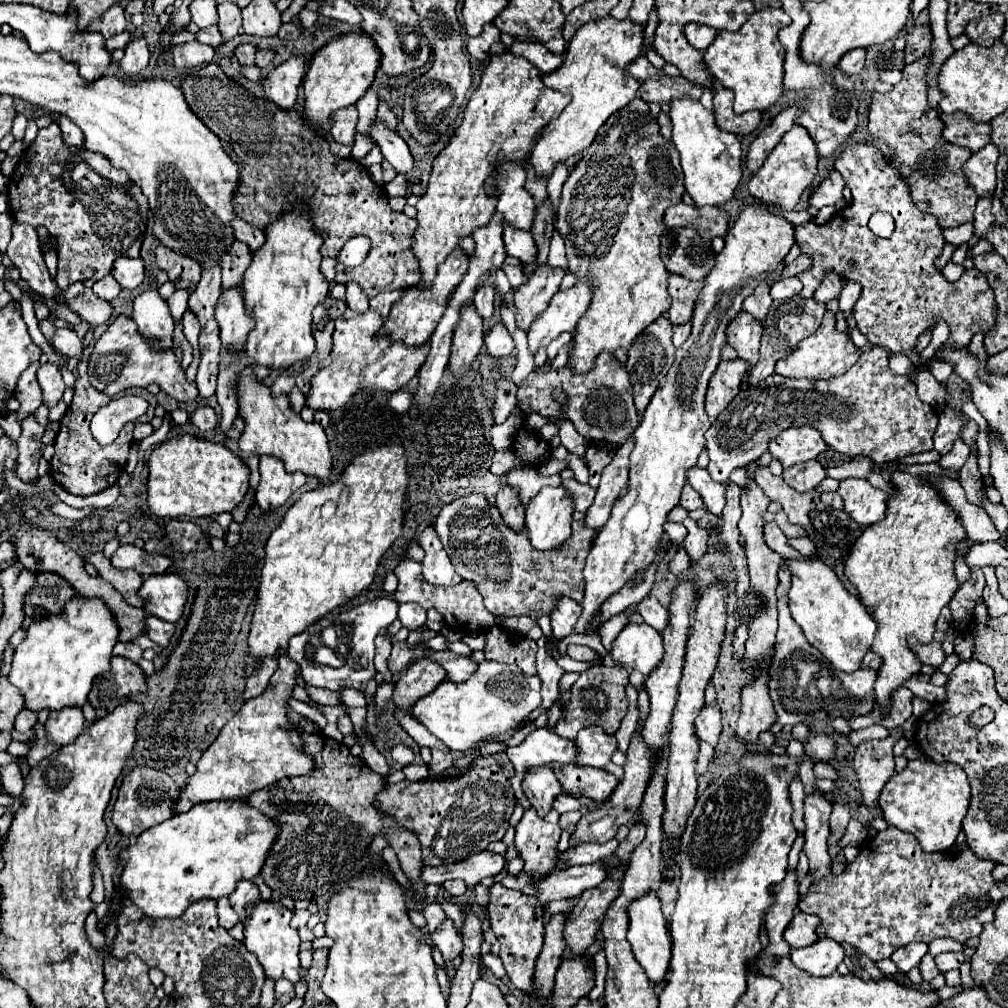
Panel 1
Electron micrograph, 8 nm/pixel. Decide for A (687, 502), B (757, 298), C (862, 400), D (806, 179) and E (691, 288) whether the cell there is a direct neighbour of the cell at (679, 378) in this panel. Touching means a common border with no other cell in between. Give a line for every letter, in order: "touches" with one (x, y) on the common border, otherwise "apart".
A: touches (681, 493)
B: touches (751, 293)
C: touches (705, 433)
D: touches (764, 200)
E: touches (696, 300)

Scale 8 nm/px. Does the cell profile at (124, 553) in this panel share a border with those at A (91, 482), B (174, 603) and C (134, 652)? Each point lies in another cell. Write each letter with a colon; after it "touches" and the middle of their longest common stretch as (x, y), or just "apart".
A: apart
B: touches (154, 574)
C: apart

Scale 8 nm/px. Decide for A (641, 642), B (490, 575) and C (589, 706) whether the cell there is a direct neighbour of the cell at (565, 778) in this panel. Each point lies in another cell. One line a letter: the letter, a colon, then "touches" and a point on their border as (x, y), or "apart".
A: apart
B: apart
C: apart

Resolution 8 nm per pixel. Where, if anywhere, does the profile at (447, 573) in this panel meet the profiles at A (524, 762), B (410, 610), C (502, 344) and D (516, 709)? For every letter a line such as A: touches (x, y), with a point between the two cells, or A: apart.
A: apart
B: apart
C: apart
D: apart

